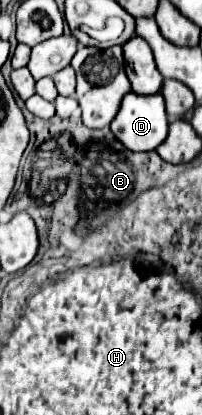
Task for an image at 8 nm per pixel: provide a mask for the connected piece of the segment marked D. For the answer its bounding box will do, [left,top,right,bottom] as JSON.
[111,92,167,152]

